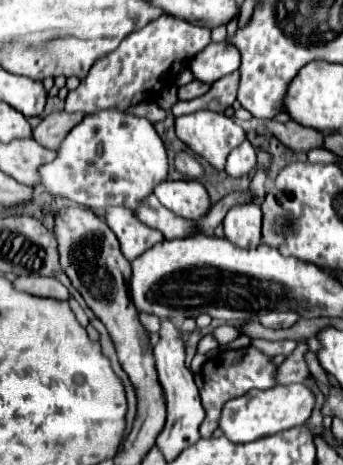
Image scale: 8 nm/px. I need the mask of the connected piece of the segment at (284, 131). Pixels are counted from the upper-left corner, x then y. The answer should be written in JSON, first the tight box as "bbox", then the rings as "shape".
{"bbox":[266,119,324,151],"shape":[[[272,119],[272,121],[266,121],[266,125],[268,125],[270,133],[276,135],[292,151],[310,151],[314,147],[322,147],[322,143],[324,143],[324,133],[322,131],[298,125],[296,121],[276,123]]]}

